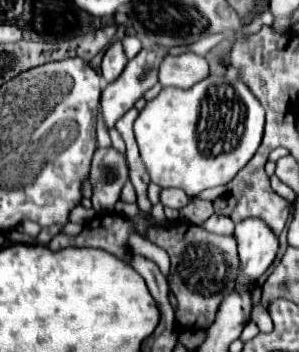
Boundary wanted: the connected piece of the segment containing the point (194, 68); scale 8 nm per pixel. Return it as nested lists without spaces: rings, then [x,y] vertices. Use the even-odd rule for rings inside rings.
[[[187,50],[177,56],[167,56],[159,68],[159,82],[163,86],[191,88],[209,76],[209,64],[203,56]]]

